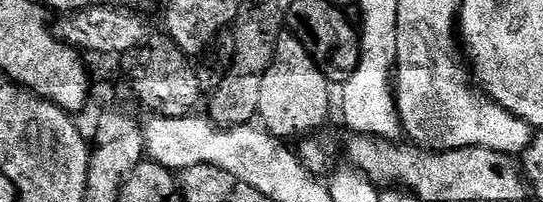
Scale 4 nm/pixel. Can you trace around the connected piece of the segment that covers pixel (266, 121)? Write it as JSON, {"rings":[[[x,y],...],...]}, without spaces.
{"rings":[[[284,31],[277,39],[276,53],[262,80],[258,120],[267,132],[280,139],[314,134],[314,129],[321,128],[331,113],[331,89],[332,82],[327,80],[308,49],[294,33]]]}

